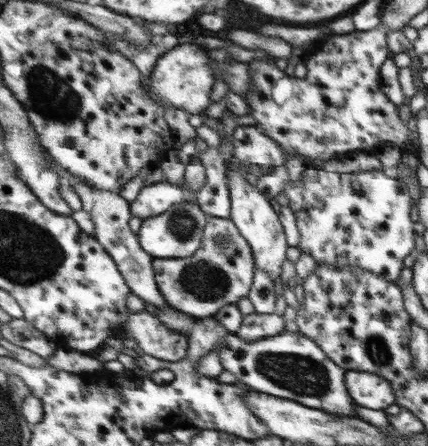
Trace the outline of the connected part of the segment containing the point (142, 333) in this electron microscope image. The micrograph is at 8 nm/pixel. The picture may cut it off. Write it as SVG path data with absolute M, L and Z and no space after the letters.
M149 311L134 314L132 323L122 331L121 336L135 339L139 343L139 349L144 353L165 361L176 363L189 355L190 337L173 331L159 316Z

